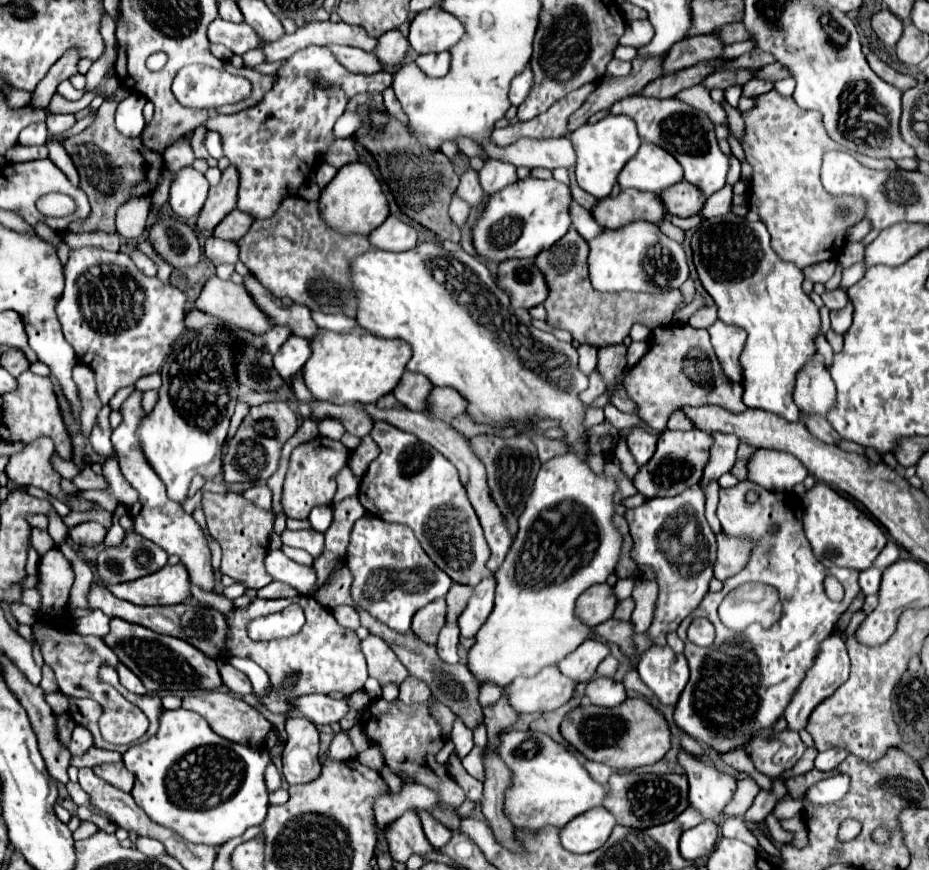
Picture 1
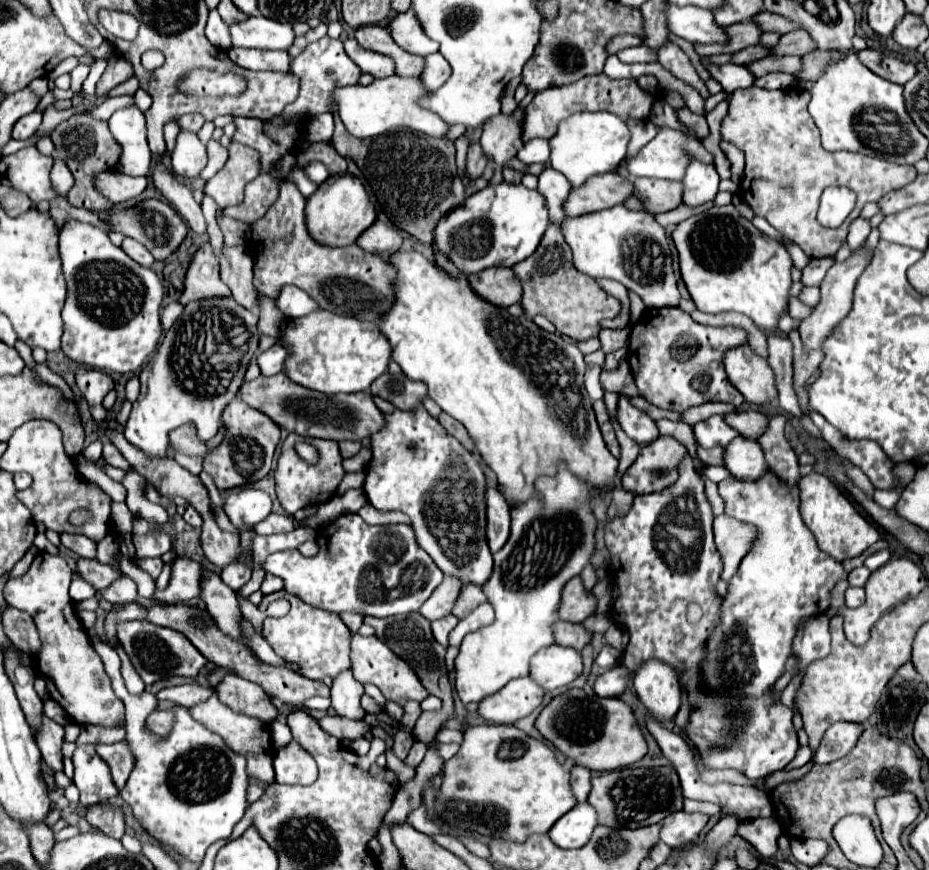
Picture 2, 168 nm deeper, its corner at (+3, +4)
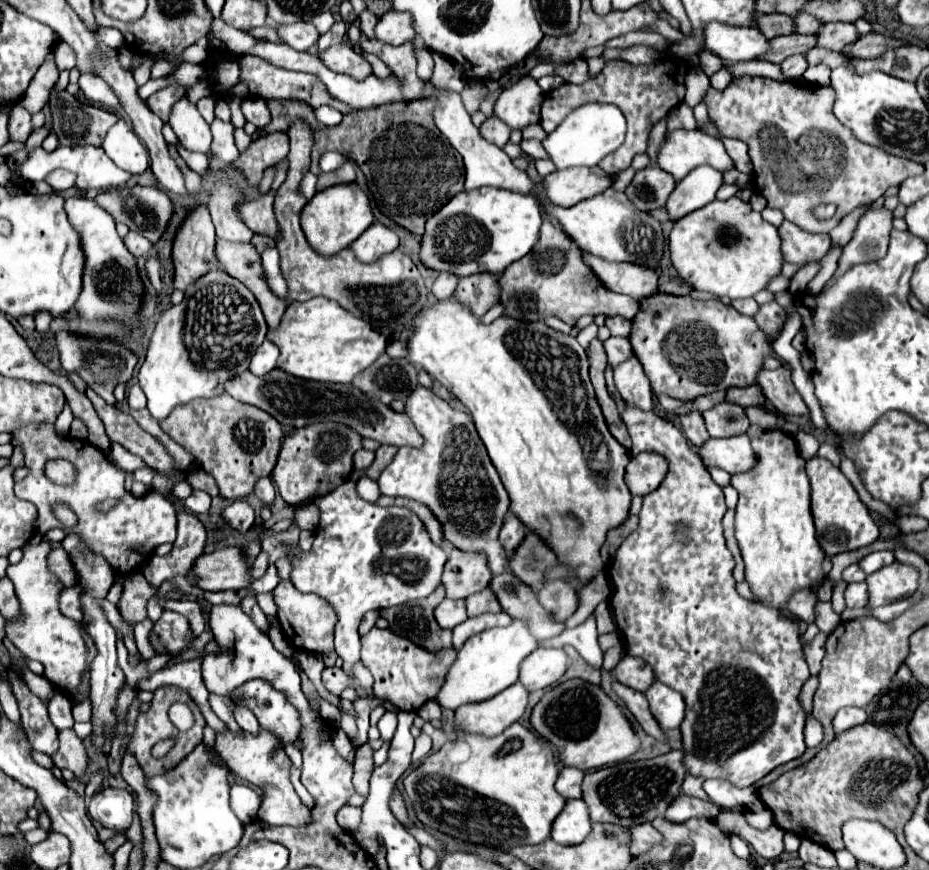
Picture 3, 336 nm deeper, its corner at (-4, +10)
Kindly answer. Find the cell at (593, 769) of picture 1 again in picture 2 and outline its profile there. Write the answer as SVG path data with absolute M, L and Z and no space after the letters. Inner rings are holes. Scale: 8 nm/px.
M573 766L571 768L571 778L569 778L569 784L571 784L571 792L575 796L577 802L585 802L587 800L587 794L591 790L591 772L585 770L583 766Z

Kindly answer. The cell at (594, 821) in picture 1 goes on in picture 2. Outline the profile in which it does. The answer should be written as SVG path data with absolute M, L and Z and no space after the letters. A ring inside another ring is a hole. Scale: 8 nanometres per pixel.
M587 802L577 804L565 818L559 818L549 830L549 838L559 848L581 848L589 842L597 826L597 812Z

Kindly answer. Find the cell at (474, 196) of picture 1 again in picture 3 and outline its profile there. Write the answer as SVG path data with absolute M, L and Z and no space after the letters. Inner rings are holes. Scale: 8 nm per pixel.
M492 116L486 118L484 124L480 126L480 136L490 144L496 144L498 148L504 148L510 138L510 128L504 122L500 122L496 116Z

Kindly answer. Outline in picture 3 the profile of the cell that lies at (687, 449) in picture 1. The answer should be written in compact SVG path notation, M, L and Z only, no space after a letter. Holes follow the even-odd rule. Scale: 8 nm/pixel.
M642 452L630 460L626 466L626 484L632 496L646 496L654 492L664 480L668 470L668 460L658 452Z

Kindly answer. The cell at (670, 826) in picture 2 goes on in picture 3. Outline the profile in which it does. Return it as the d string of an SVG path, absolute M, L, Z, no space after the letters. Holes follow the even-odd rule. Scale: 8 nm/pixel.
M682 794L682 796L678 796L678 800L674 800L674 804L664 814L664 818L668 822L672 822L672 824L682 824L682 822L686 822L690 818L714 820L718 816L718 812L720 812L720 808L716 804Z

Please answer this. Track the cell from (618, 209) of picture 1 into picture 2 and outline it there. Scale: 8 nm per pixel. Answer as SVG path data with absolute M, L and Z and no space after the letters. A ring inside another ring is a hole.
M617 172L595 174L593 178L587 178L585 184L571 188L569 198L563 204L563 212L567 216L599 212L615 204L623 204L623 200L629 198L631 192L631 182L621 178Z

